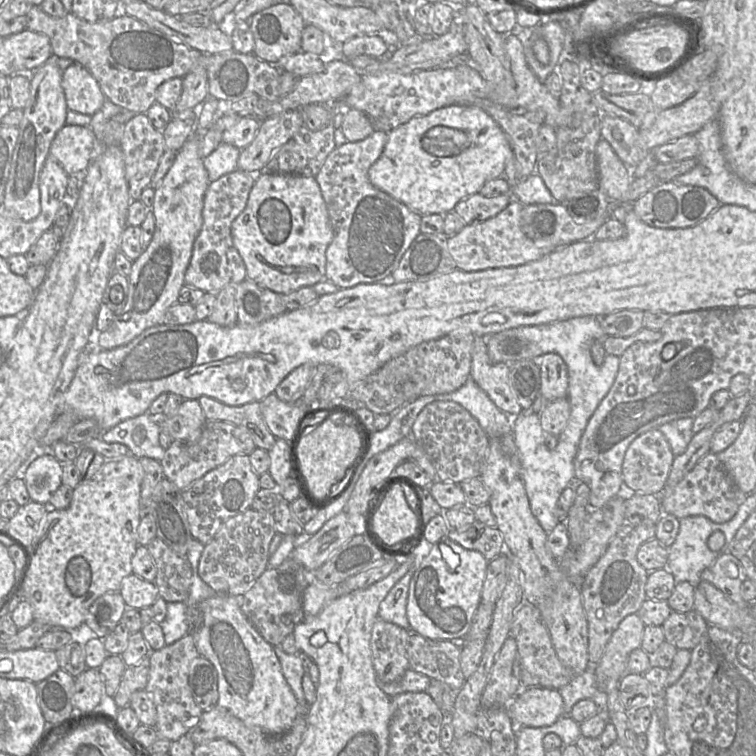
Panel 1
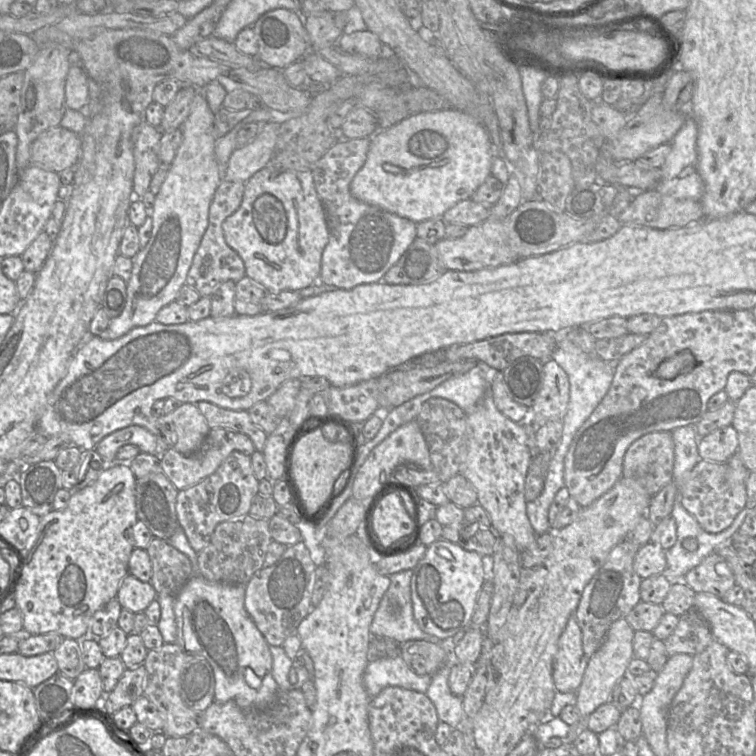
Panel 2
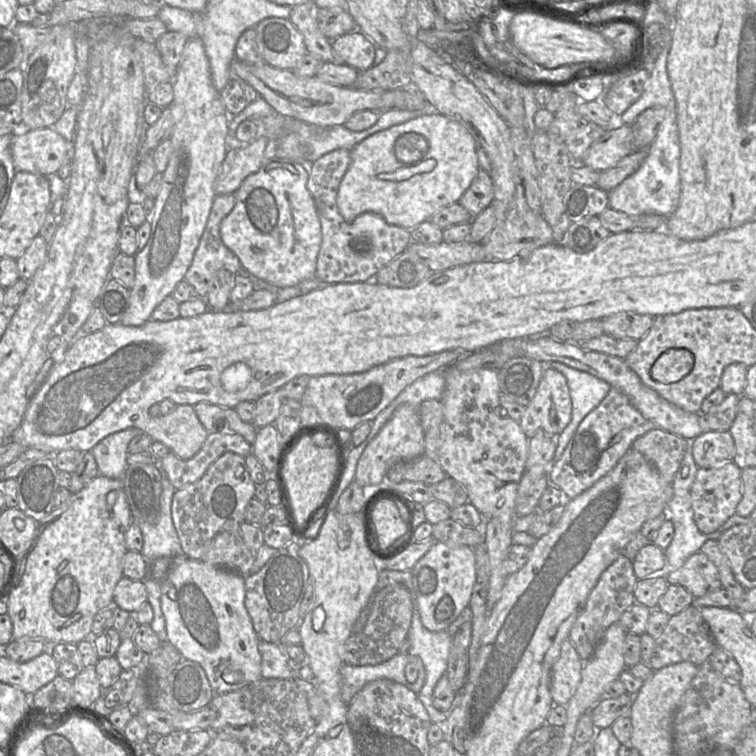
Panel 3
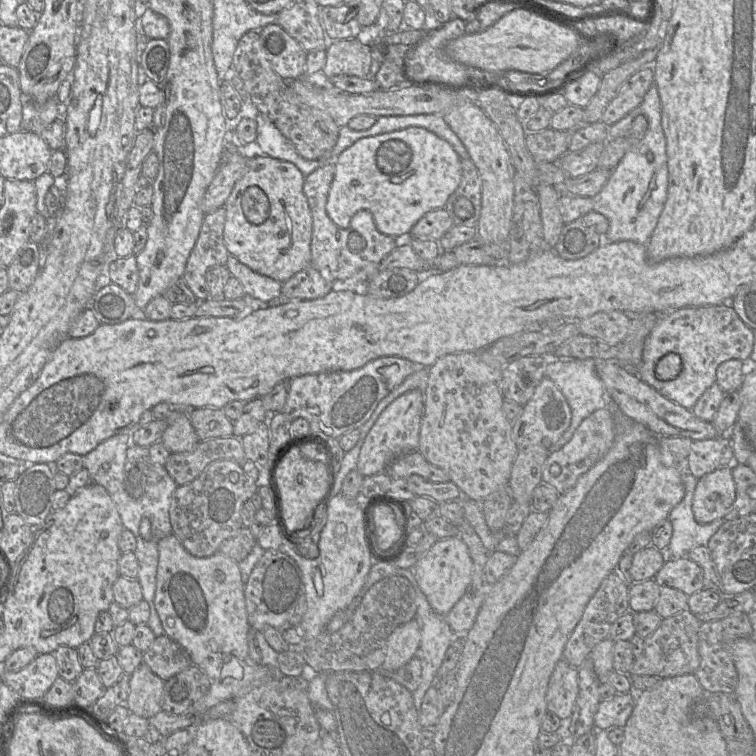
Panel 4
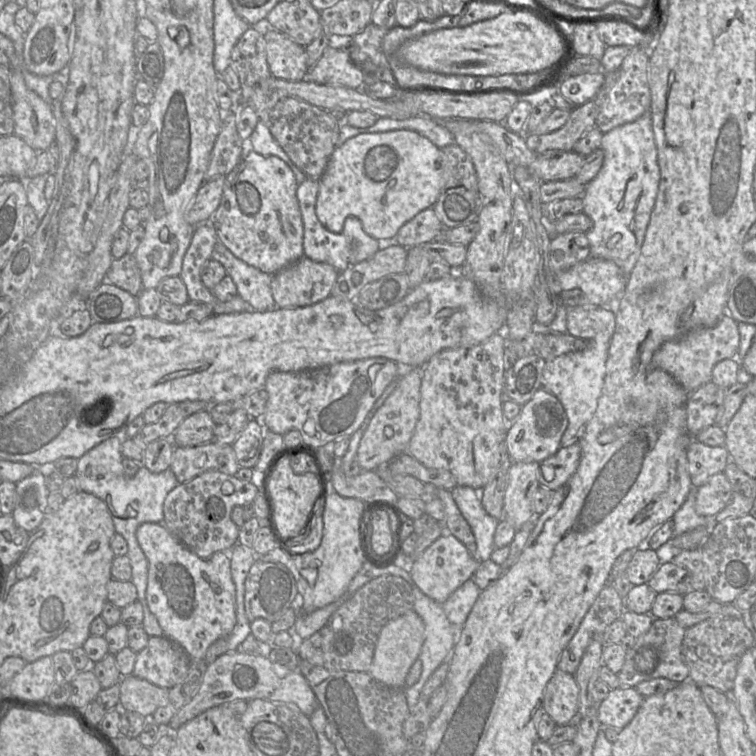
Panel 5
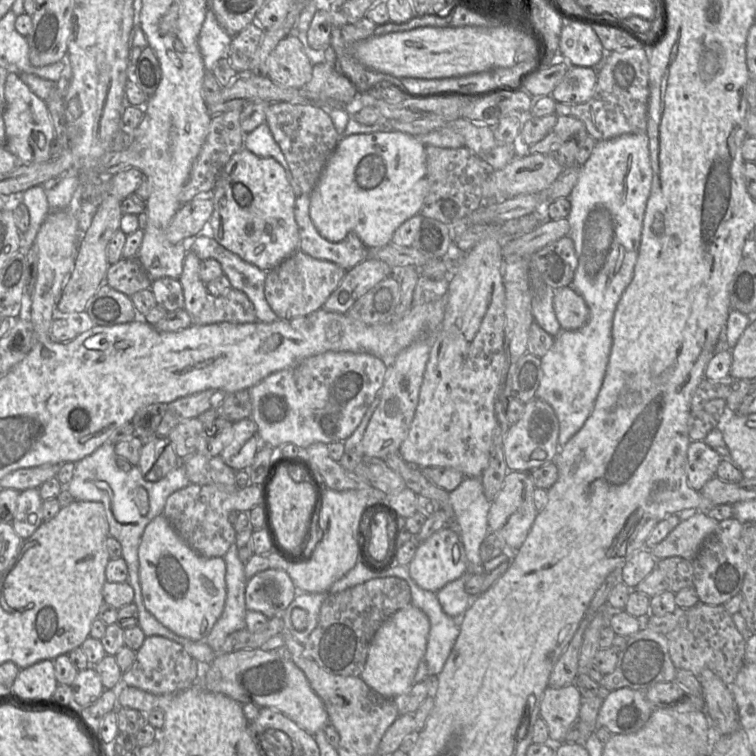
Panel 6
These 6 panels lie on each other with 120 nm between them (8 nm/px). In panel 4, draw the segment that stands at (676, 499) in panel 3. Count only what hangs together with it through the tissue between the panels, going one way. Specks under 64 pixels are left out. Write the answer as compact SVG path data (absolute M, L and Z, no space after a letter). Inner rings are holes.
M687 468L683 469L685 495L668 516L673 528L668 544L671 551L671 560L685 557L688 552L697 546L707 546L709 539L726 522L724 518L718 518L708 524L697 523L692 510L697 480Z

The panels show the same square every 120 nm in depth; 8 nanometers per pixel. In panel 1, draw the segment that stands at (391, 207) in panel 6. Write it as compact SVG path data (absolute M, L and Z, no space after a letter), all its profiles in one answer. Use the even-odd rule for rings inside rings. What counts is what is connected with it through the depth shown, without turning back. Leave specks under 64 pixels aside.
M450 105L414 117L388 132L384 150L370 167L368 177L376 188L422 216L445 215L453 211L461 200L479 193L487 182L501 177L511 151L507 135L488 113L476 106Z

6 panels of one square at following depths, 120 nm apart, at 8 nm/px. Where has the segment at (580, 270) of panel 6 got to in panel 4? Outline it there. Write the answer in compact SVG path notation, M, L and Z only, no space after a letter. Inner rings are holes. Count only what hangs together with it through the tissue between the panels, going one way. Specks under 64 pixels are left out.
M652 84L642 103L618 122L609 127L609 139L624 136L636 116L646 116L648 129L636 145L632 146L612 170L611 176L601 191L593 197L593 211L604 215L609 228L601 235L601 244L630 240L646 245L651 237L668 193L668 166L666 138L661 125L662 104L657 86ZM560 358L549 359L547 362L545 377L551 379L558 386L571 409L570 425L553 449L561 449L571 439L575 430L586 417L609 403L605 386L596 372L595 364L596 360L594 358Z

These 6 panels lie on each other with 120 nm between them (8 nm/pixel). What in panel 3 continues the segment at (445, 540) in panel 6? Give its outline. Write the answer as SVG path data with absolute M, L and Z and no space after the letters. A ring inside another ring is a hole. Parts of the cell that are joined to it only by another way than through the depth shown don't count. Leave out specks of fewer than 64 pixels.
M435 541L411 570L417 609L423 626L431 632L447 630L469 606L476 581L474 549Z

